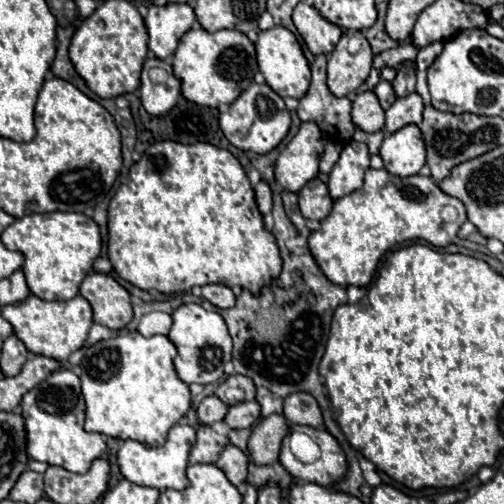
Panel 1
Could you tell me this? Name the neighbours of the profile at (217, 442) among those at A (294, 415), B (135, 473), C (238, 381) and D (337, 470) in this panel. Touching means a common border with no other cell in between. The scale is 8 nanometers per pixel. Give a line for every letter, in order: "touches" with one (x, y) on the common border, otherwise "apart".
A: apart
B: touches (193, 445)
C: apart
D: apart

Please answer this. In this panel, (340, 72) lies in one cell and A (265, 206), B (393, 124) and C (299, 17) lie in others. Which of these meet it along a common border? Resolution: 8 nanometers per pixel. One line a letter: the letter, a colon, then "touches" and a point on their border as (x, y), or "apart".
A: apart
B: apart
C: touches (336, 44)

